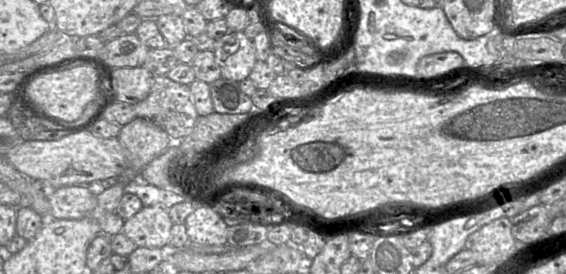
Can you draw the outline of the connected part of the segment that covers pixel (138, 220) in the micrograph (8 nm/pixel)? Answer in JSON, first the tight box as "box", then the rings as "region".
{"box":[122,206,172,251],"region":[[[144,206],[134,216],[125,220],[122,233],[137,247],[168,251],[172,226],[167,209],[161,206]]]}

